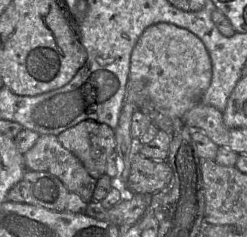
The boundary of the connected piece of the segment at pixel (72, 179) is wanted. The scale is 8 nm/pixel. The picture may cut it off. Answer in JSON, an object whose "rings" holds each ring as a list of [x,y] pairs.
{"rings":[[[40,135],[35,144],[23,154],[26,170],[47,172],[57,177],[70,191],[80,195],[87,203],[93,200],[97,179],[93,178],[81,161],[65,149],[55,135]]]}

